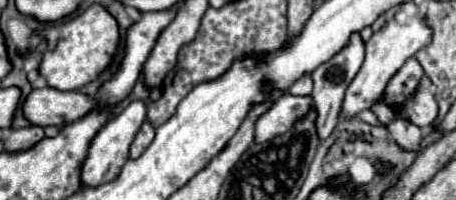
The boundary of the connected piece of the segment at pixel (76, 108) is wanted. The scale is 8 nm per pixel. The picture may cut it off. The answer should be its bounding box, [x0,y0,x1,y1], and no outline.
[21,87,97,127]

